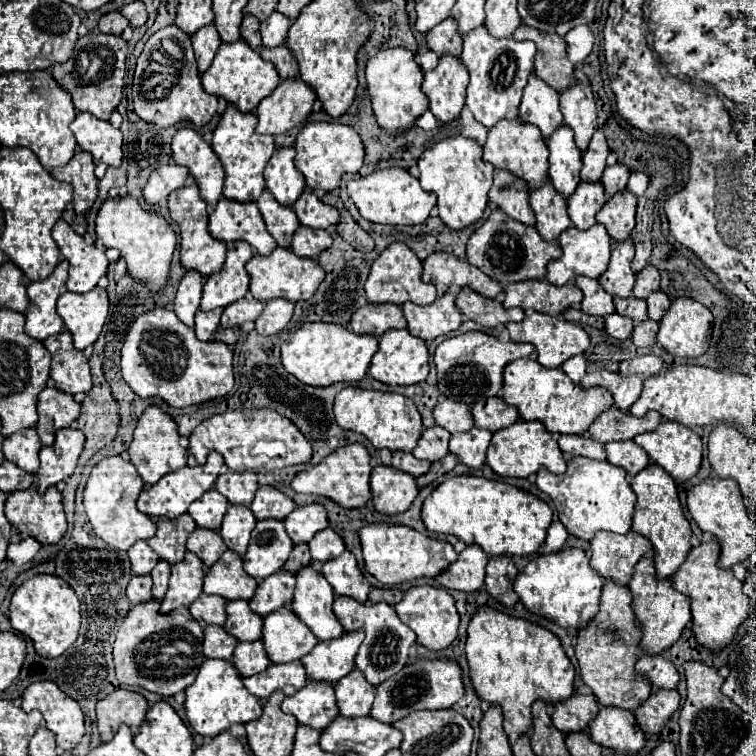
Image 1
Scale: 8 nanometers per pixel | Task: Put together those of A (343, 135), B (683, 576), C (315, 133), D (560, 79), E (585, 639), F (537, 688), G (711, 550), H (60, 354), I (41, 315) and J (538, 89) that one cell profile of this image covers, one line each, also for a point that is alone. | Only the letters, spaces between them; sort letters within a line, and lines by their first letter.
A C
B G
D
E
F
H
I
J

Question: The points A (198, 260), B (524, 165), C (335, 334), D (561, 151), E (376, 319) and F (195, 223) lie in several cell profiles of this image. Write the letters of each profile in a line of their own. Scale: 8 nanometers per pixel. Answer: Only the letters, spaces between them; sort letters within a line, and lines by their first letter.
A F
B
C
D
E

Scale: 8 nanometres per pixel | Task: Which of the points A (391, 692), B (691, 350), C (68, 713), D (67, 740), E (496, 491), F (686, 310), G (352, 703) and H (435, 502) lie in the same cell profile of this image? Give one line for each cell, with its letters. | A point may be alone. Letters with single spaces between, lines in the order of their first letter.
A
B F
C D
E H
G

